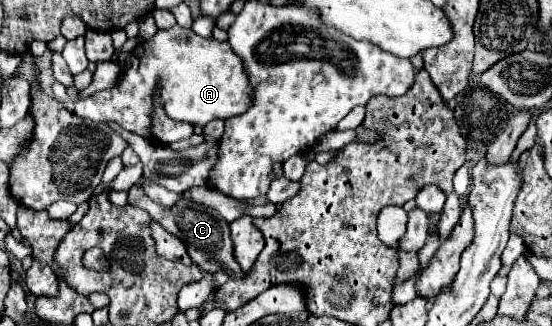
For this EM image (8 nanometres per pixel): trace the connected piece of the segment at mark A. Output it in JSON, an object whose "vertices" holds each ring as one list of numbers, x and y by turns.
{"vertices":[[174,26,170,30,158,30,154,38,148,42,140,42,134,48,132,54,132,66,122,74,122,82,118,86,112,86,108,90,96,92,90,98,84,98,76,102,74,114,80,118,90,118,96,122,118,122,128,132,138,132,140,136,148,138,148,122,152,112,154,96,158,96,166,108,166,114,172,120,188,122,192,126,206,126,210,120,226,120,232,116,238,116,252,106,252,94,254,88,250,86,244,62,236,58,232,46,228,42,218,42,214,38,202,38,194,34,192,30,184,30,180,26]]}

